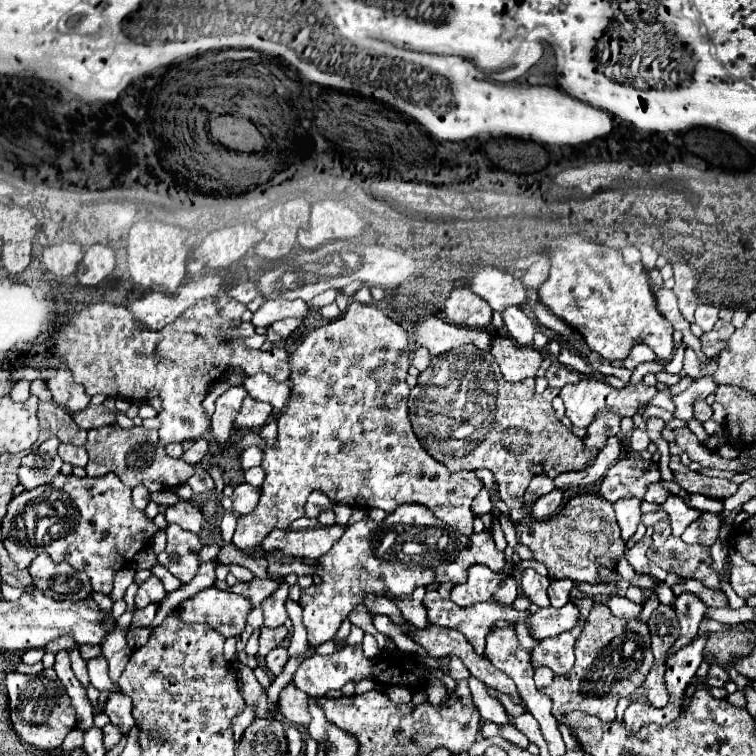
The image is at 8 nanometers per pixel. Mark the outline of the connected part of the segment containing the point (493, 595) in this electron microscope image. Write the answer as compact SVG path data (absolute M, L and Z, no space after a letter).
M475 564L469 568L469 578L465 584L457 584L451 592L451 600L461 608L473 606L477 602L497 602L513 604L517 598L517 580L513 576L501 576L487 566Z

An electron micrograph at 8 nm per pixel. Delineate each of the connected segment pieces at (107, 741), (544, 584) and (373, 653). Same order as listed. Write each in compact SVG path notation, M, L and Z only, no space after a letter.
M107 724L107 726L103 728L103 744L105 744L105 750L109 752L119 740L121 740L121 732L119 732L119 728L115 728L113 724Z
M525 570L521 574L521 590L523 594L531 600L531 604L545 608L549 606L549 596L547 596L547 588L549 588L549 578L547 576L539 576L535 570Z
M365 634L365 638L363 638L363 652L365 652L365 656L369 659L373 659L380 654L380 650L378 648L377 640L371 636L371 634Z

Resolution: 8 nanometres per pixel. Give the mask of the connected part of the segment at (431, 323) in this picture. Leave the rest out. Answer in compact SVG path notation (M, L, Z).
M437 316L419 320L413 328L413 338L417 346L423 346L431 352L431 356L443 354L447 350L459 348L463 344L475 344L481 350L489 350L493 334L481 328L463 328L449 324Z

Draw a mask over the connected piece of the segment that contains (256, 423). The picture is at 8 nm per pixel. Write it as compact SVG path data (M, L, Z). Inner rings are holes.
M245 396L243 400L243 408L235 420L235 426L237 428L261 428L267 424L269 416L271 416L271 410L273 406L267 404L267 402L259 402L259 400L253 400L251 396Z

